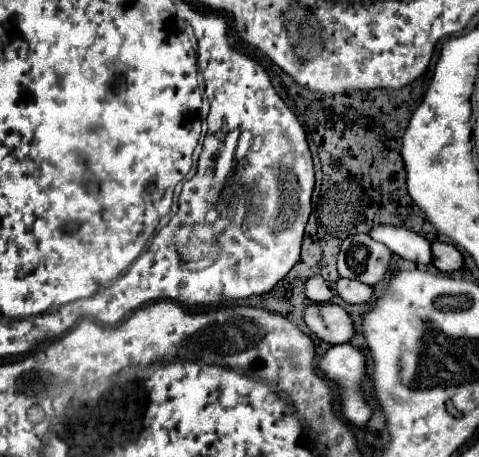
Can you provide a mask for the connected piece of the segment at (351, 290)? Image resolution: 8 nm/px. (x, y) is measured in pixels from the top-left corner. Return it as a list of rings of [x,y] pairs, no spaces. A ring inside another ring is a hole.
[[[340,278],[336,282],[336,292],[342,296],[344,302],[350,304],[366,304],[374,298],[374,290],[368,284],[360,284],[348,278]]]

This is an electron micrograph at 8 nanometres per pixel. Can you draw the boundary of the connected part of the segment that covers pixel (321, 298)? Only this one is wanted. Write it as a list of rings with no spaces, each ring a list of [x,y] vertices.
[[[316,276],[316,278],[312,278],[312,280],[306,282],[306,296],[308,296],[312,302],[324,304],[324,302],[330,302],[332,290],[330,290],[330,286],[326,284],[326,280],[324,280],[322,276]]]

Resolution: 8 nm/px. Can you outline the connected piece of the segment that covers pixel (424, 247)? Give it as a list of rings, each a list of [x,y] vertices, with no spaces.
[[[376,226],[370,232],[370,236],[376,242],[382,242],[384,246],[388,246],[396,256],[404,260],[412,260],[422,266],[432,262],[430,242],[412,230],[398,228],[398,226]]]

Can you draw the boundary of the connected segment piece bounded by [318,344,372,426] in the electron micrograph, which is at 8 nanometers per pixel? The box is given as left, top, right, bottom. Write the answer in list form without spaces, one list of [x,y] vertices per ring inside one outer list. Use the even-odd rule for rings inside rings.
[[[352,344],[332,346],[318,368],[342,388],[342,414],[356,426],[366,426],[372,418],[372,408],[362,392],[362,380],[366,376],[366,358]]]

